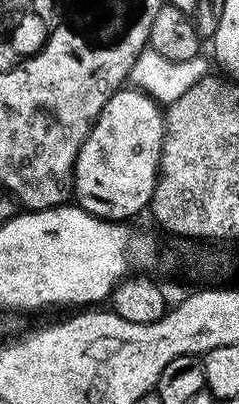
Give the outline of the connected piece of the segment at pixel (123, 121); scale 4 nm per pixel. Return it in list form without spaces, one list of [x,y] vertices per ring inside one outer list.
[[[122,87],[107,99],[103,111],[95,119],[89,133],[79,147],[79,155],[73,168],[73,187],[76,204],[91,215],[102,217],[105,221],[128,222],[129,217],[150,208],[157,182],[157,168],[161,162],[161,148],[165,138],[165,114],[162,106],[143,90]]]

